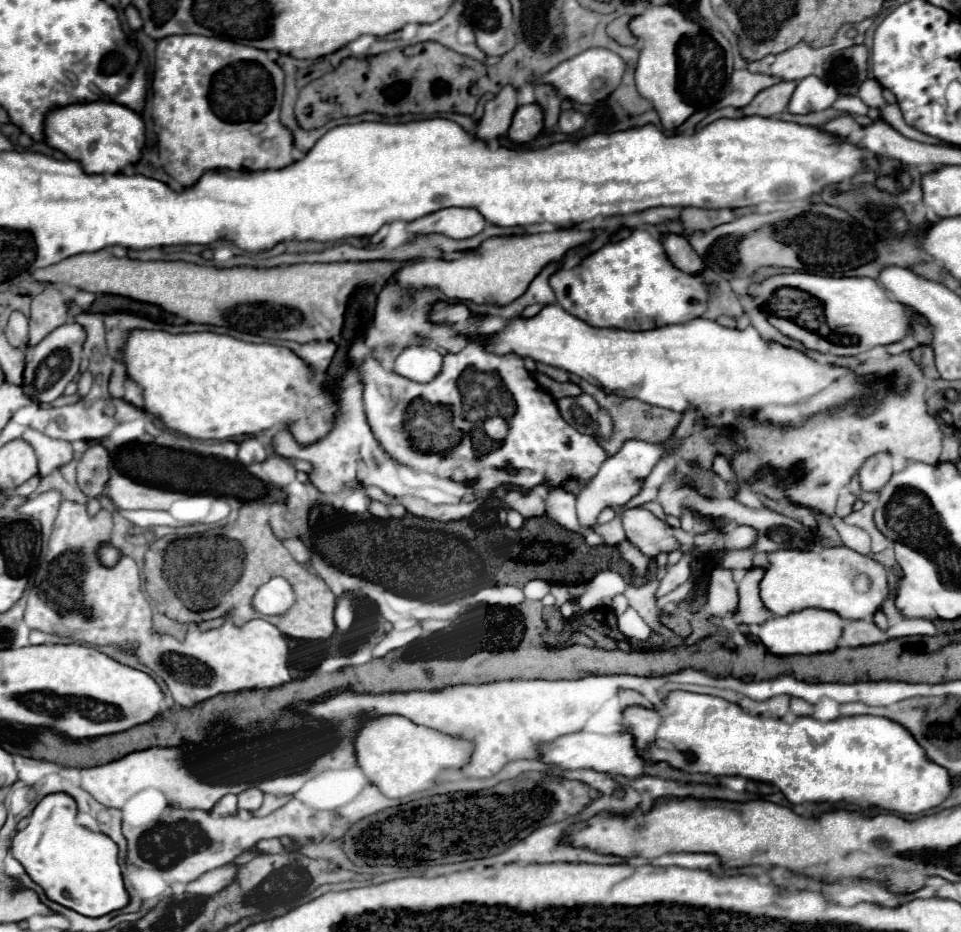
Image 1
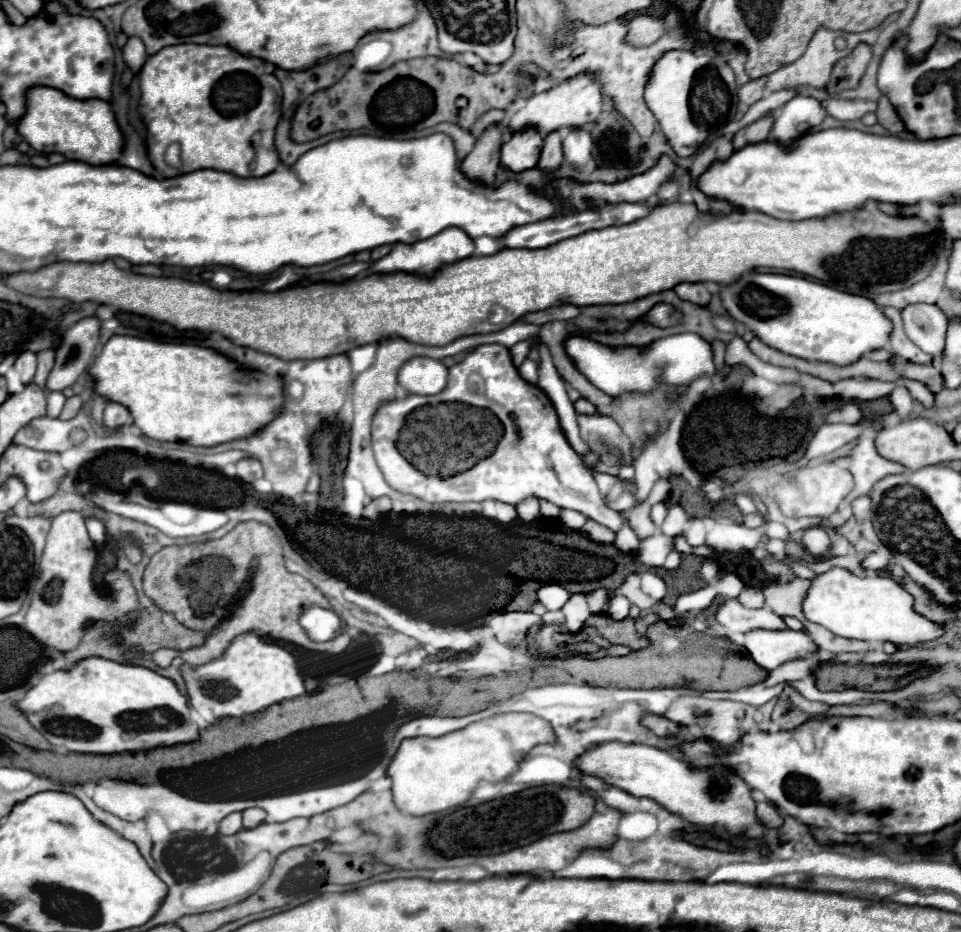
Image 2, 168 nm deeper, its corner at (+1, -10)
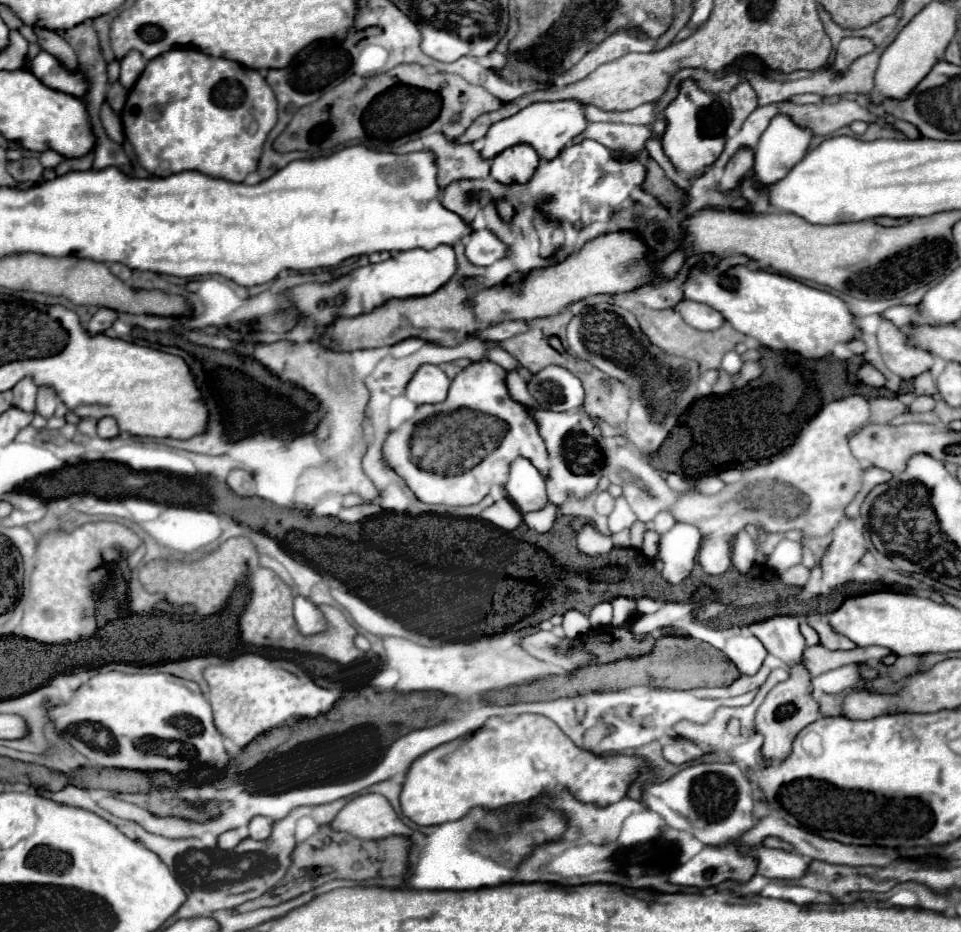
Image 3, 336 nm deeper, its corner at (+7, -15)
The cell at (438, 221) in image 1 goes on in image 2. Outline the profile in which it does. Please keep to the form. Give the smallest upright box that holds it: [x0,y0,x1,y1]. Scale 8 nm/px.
[372,227,474,275]

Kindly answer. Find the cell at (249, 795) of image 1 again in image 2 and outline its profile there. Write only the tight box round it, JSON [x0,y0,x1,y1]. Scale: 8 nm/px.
[242,807,266,829]

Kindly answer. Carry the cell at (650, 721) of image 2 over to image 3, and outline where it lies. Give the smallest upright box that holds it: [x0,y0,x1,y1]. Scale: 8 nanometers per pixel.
[664,738,706,764]

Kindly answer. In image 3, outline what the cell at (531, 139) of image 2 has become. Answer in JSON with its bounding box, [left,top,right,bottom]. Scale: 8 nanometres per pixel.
[490,144,540,184]

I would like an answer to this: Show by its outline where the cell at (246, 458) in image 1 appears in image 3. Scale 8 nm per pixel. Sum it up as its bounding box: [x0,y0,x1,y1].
[228,470,254,496]

